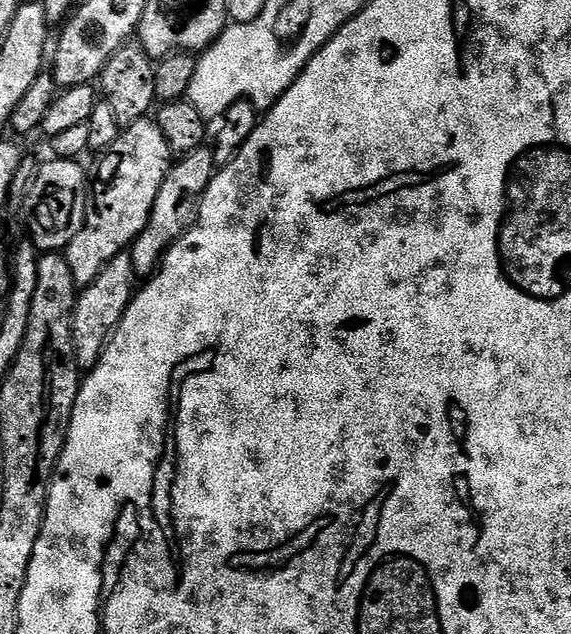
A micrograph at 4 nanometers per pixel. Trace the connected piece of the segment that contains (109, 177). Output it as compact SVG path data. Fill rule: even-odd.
M145 118L134 122L129 128L123 129L120 137L109 146L107 152L99 157L96 173L90 176L88 193L88 213L84 219L82 230L63 249L62 255L70 262L70 274L74 274L77 286L86 286L102 274L102 270L118 254L129 251L132 243L142 234L150 214L154 210L154 198L158 198L158 190L162 190L162 182L170 167L170 153L166 146L166 138L162 138L162 130L158 130L155 119Z

